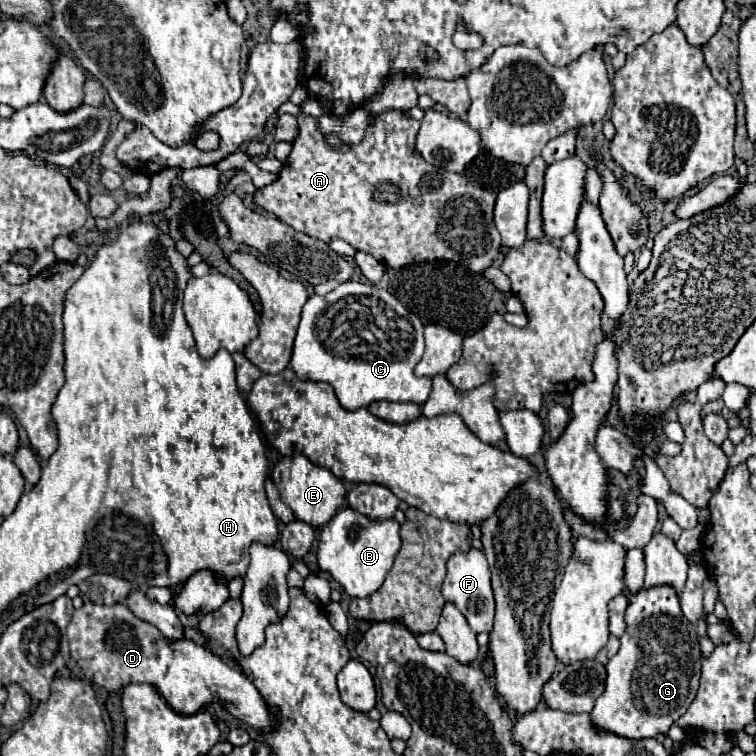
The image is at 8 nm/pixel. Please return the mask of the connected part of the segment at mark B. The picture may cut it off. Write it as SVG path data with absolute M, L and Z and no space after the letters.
M344 507L320 531L318 567L332 573L350 597L366 597L384 583L400 551L400 525L396 519L372 521L366 515Z

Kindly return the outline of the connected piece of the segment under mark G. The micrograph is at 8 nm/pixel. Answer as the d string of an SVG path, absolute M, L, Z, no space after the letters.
M672 585L636 591L626 609L626 631L620 637L620 649L606 665L606 691L596 699L594 725L630 739L666 735L670 725L694 701L700 681L700 659L696 625L682 615L678 591Z

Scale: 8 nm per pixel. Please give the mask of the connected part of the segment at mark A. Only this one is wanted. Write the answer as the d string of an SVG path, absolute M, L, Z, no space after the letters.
M390 109L390 111L384 111L380 115L374 115L372 123L366 127L366 135L360 143L346 143L346 147L332 147L326 143L324 139L324 133L320 131L318 127L318 119L312 117L312 115L304 115L300 113L298 115L298 125L300 125L300 133L298 137L294 139L292 143L292 153L288 155L288 159L284 161L284 167L282 171L278 173L278 179L270 185L266 185L264 189L258 189L256 195L254 195L254 203L264 207L266 211L274 213L280 221L288 223L290 227L294 227L296 231L302 231L310 237L316 237L316 239L322 239L322 241L330 241L332 237L340 237L344 239L346 243L350 243L356 251L366 251L370 253L374 259L378 259L384 267L390 267L390 269L400 269L404 265L410 265L410 263L420 263L420 261L436 261L436 259L448 259L448 261L460 261L464 259L464 247L466 247L466 235L470 235L472 229L478 229L474 231L474 235L470 235L470 265L466 269L474 271L474 273L482 273L484 269L488 269L494 259L498 257L500 253L500 235L494 227L494 219L492 219L492 213L494 213L494 193L488 193L488 191L482 191L480 187L476 185L470 185L470 181L464 177L464 175L458 175L458 173L450 173L446 169L438 169L430 163L426 163L416 151L414 151L414 135L418 135L418 127L420 123L416 119L412 119L406 111L398 111L398 109Z

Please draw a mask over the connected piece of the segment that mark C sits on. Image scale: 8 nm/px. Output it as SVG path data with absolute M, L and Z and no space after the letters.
M346 281L340 287L336 287L328 295L312 295L308 297L302 319L298 325L298 333L294 339L294 353L290 367L302 381L326 381L334 387L338 401L342 407L356 411L358 407L368 407L372 401L412 401L412 403L426 403L430 391L432 391L432 379L430 377L416 377L414 367L420 361L424 353L424 337L422 337L422 321L410 313L400 301L396 301L392 295L386 299L386 307L390 307L396 317L404 317L412 325L412 333L396 331L398 335L390 335L388 349L368 343L360 337L354 339L330 339L334 333L334 319L340 311L346 309L348 297L360 297L360 287L366 287L364 283Z

